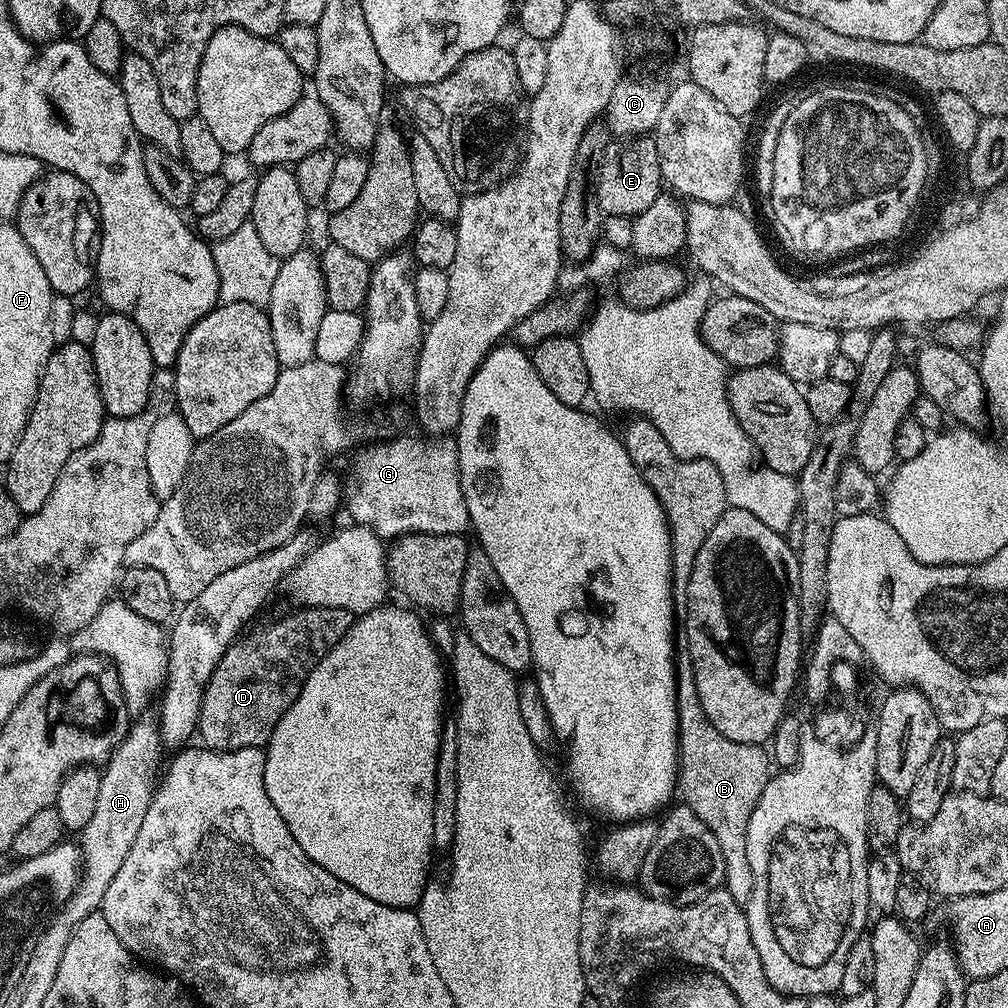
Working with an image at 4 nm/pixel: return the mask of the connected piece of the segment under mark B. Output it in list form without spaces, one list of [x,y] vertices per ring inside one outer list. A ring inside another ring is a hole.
[[[687,658],[677,659],[676,662],[676,709],[678,710],[678,792],[683,803],[690,806],[690,810],[694,810],[694,814],[698,814],[698,818],[702,818],[702,822],[706,822],[706,826],[710,826],[710,834],[714,834],[714,839],[718,841],[718,846],[722,850],[722,862],[724,863],[724,882],[723,891],[730,895],[740,903],[741,906],[747,905],[750,898],[750,890],[754,890],[754,874],[750,871],[750,858],[746,858],[746,830],[750,826],[750,814],[754,814],[754,806],[758,806],[758,798],[762,798],[762,790],[766,790],[770,779],[770,756],[767,751],[759,744],[743,744],[742,742],[734,742],[730,738],[726,738],[722,733],[714,727],[706,718],[706,714],[700,705],[698,698],[698,686],[694,682],[694,670],[692,669],[692,661]]]

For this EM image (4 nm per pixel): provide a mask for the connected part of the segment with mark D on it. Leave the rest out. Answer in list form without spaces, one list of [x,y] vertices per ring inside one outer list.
[[[301,607],[296,611],[300,612],[292,612],[289,616],[266,625],[261,632],[249,631],[241,635],[236,643],[231,644],[222,654],[222,658],[214,666],[214,672],[210,674],[208,684],[204,687],[204,697],[200,706],[198,740],[203,747],[211,748],[214,752],[264,748],[282,714],[286,714],[294,698],[298,698],[310,670],[314,670],[316,663],[343,638],[354,619],[353,613],[341,608]]]

